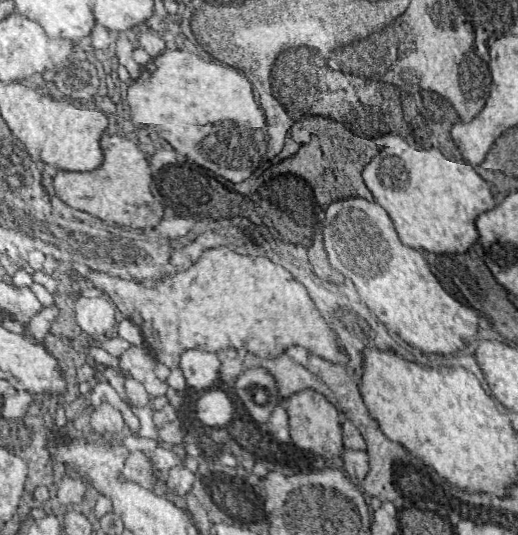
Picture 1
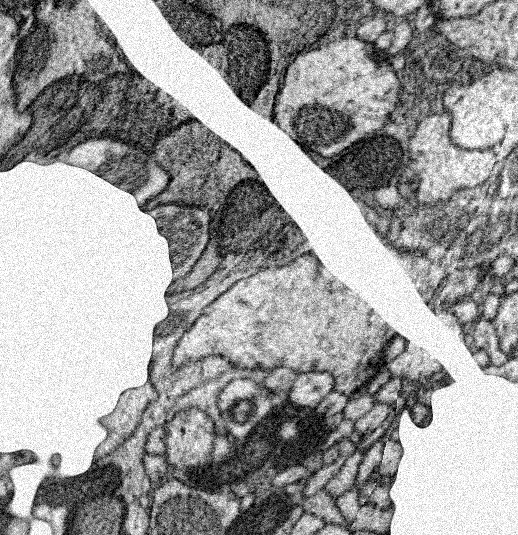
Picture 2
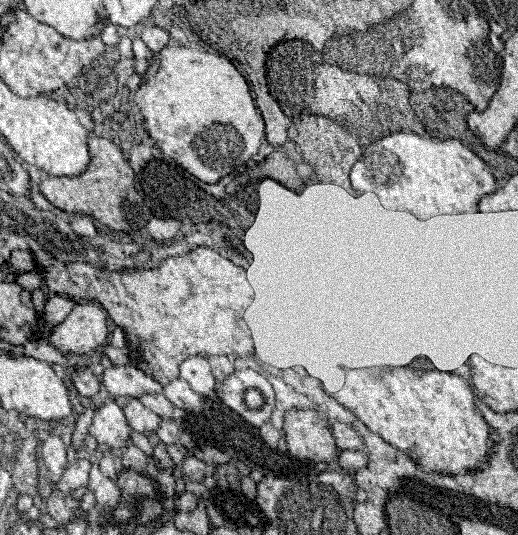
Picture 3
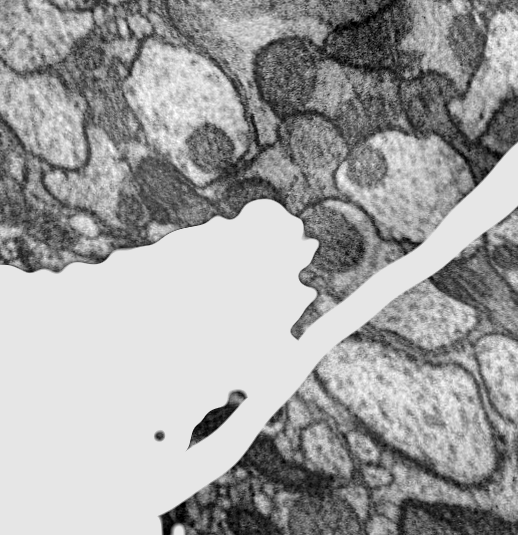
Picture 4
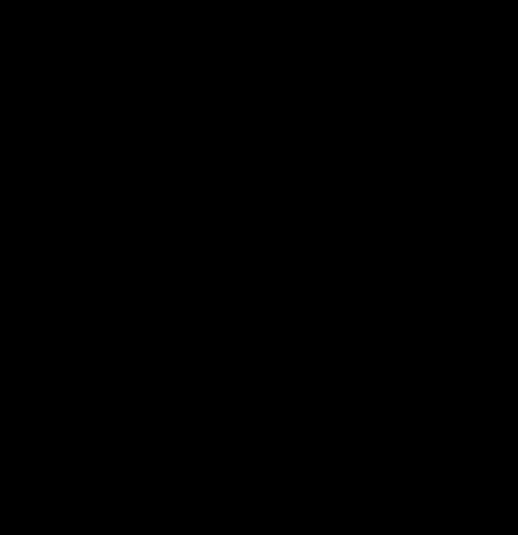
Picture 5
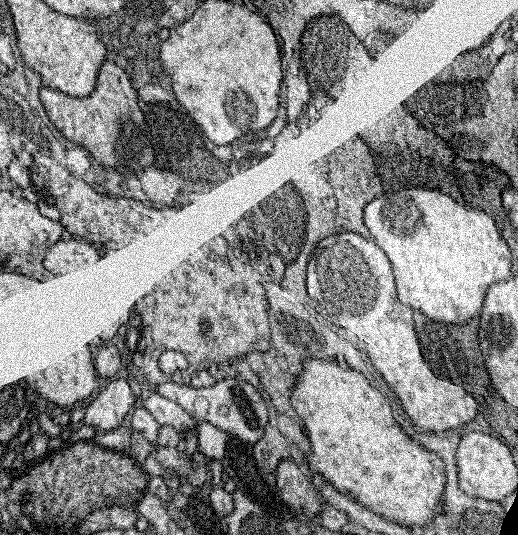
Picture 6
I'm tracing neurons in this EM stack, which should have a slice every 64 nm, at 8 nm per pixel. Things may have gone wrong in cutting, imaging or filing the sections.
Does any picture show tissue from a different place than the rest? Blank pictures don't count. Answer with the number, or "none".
none

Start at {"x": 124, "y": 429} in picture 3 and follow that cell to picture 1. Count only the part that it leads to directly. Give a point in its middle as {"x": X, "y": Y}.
{"x": 105, "y": 419}

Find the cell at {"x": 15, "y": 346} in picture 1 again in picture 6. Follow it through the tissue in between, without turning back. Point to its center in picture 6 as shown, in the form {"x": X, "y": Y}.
{"x": 61, "y": 367}

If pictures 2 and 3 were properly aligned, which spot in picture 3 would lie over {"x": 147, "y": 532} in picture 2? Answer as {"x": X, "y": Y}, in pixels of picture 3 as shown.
{"x": 356, "y": 526}

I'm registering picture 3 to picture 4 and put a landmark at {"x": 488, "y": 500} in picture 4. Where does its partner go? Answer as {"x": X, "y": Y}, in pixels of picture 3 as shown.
{"x": 469, "y": 480}

